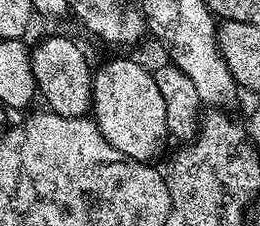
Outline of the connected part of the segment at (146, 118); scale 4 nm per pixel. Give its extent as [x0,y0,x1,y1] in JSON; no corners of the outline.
[92,60,168,161]

